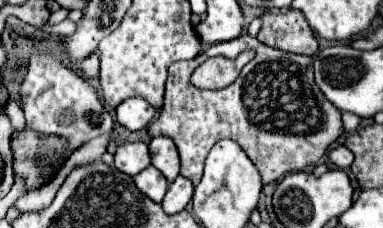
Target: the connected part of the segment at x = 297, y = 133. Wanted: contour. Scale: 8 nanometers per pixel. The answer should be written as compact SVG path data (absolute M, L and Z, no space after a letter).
M239 35L233 41L215 43L195 59L177 61L169 67L165 105L159 117L147 127L147 135L173 139L181 155L181 175L191 179L193 185L201 181L203 161L219 139L235 139L259 169L263 183L271 183L285 173L315 165L343 133L341 113L325 99L313 81L311 57L277 51L263 43L253 45L253 49L257 55L245 65L245 71L241 71L235 85L219 91L197 89L189 83L189 75L209 57L223 55L235 59L245 51L245 35Z

